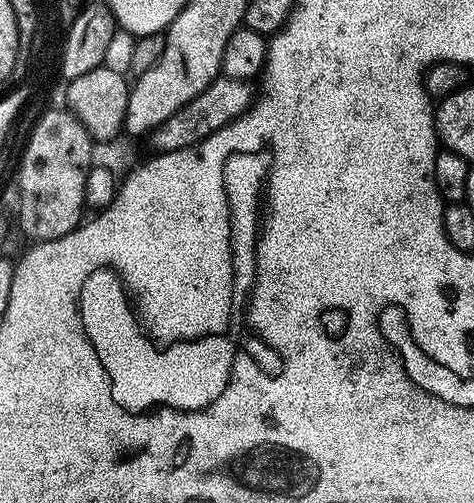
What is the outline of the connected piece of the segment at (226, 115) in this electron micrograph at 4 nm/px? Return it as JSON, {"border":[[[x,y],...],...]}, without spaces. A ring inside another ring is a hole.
{"border":[[[219,75],[203,92],[195,95],[195,99],[191,99],[191,103],[187,103],[182,109],[175,111],[175,115],[171,115],[171,119],[159,123],[159,127],[155,127],[153,132],[148,134],[147,142],[149,141],[150,147],[153,148],[152,152],[160,155],[200,145],[212,133],[219,131],[224,125],[231,124],[236,117],[242,117],[249,110],[255,97],[254,90],[251,91],[249,88],[251,85],[248,81]]]}

